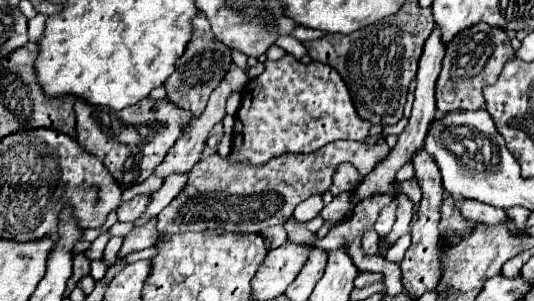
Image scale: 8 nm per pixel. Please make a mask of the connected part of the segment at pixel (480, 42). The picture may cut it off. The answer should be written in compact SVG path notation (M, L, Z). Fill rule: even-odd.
M471 26L469 30L463 30L463 34L457 34L453 42L449 42L445 58L443 58L443 70L437 80L437 110L439 112L451 112L457 108L463 110L477 110L483 106L483 88L497 82L503 66L515 58L515 50L509 42L509 36L505 30L495 26Z

